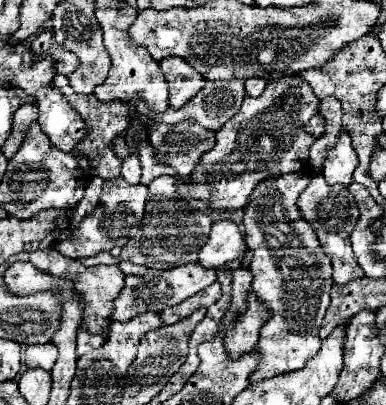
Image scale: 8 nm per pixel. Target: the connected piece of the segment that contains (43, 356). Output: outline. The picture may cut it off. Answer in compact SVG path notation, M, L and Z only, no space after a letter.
M33 344L25 350L25 366L27 368L43 368L51 370L57 360L55 344Z

